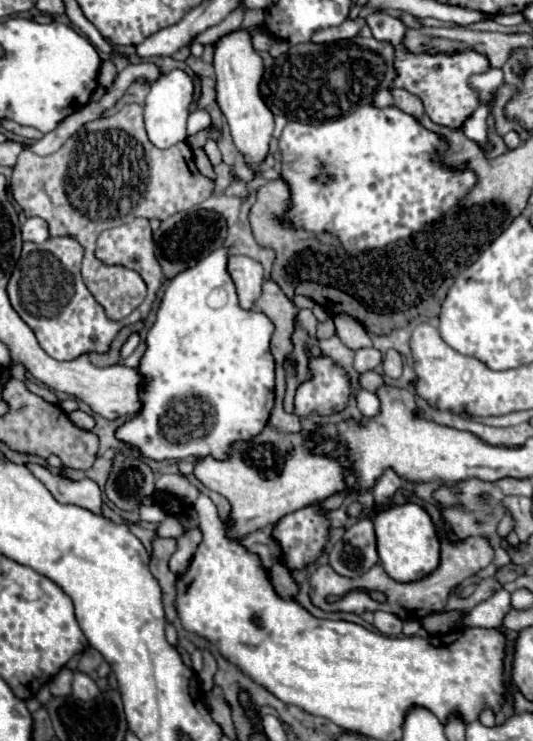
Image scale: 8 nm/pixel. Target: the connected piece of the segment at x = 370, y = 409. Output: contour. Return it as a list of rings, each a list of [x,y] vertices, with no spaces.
[[[365,389],[359,391],[357,393],[357,405],[363,411],[363,415],[367,415],[367,417],[377,417],[381,413],[381,401],[371,391],[365,391]]]

